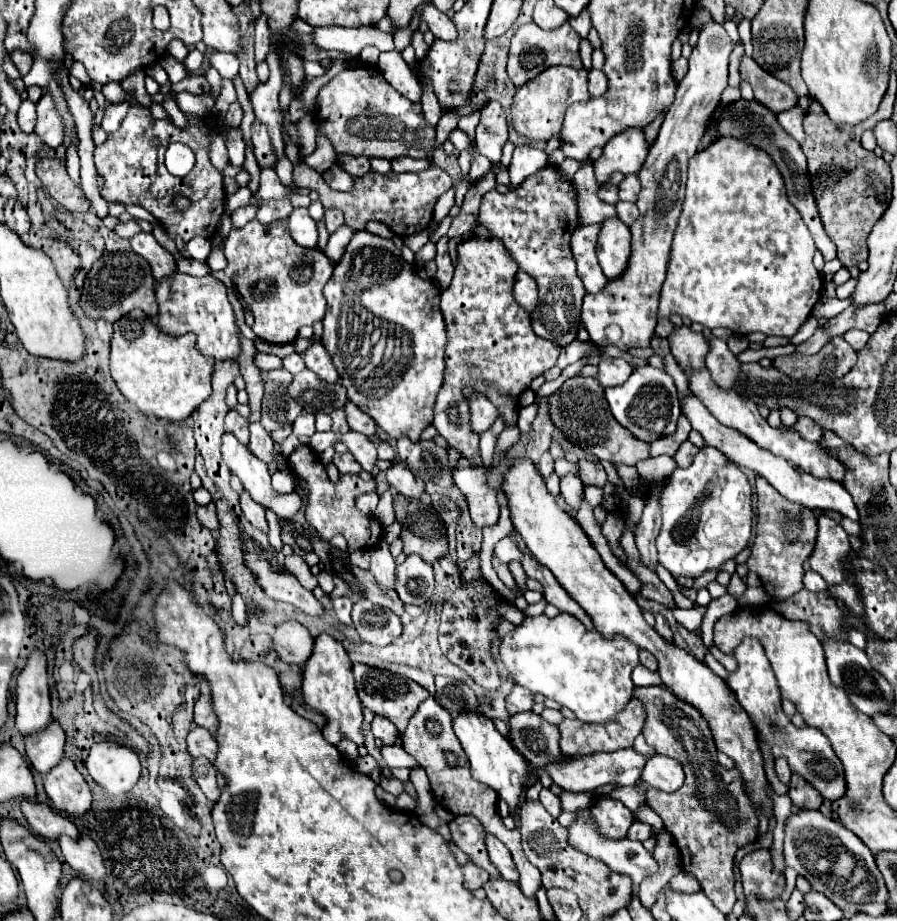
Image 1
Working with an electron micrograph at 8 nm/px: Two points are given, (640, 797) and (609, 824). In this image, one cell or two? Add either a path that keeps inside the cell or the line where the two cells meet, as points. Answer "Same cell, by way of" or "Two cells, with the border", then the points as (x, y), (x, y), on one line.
Two cells, with the border (597, 798), (599, 798), (600, 800), (606, 800), (608, 798), (611, 798), (612, 800), (620, 800), (633, 814), (635, 814)

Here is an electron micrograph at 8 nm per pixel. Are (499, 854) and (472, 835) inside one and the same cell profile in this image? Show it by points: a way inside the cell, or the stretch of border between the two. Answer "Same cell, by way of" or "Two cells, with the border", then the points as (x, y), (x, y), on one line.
Two cells, with the border (485, 833), (484, 841), (490, 862), (495, 866), (495, 869), (499, 870), (501, 877)

